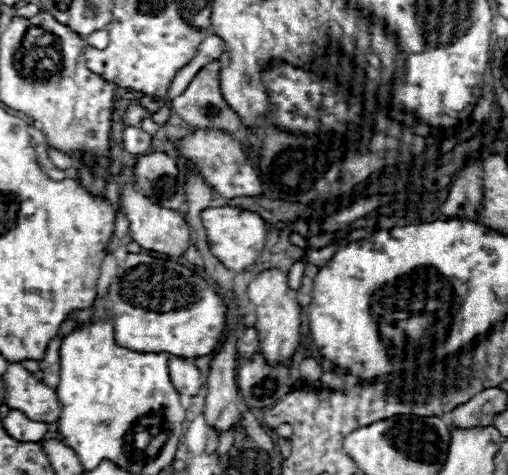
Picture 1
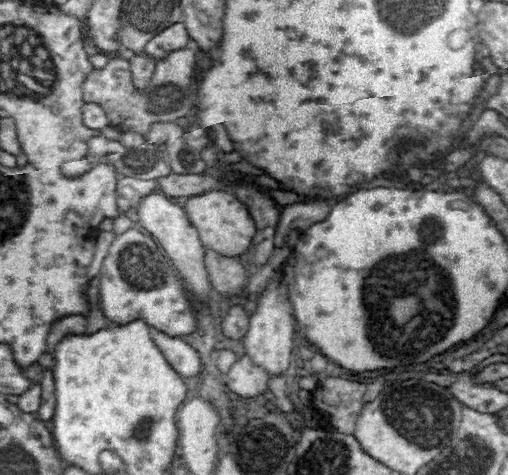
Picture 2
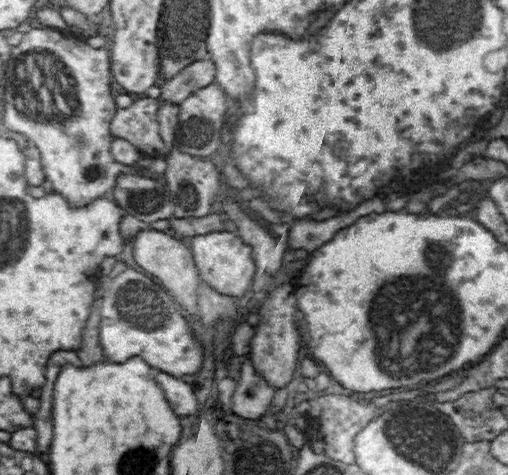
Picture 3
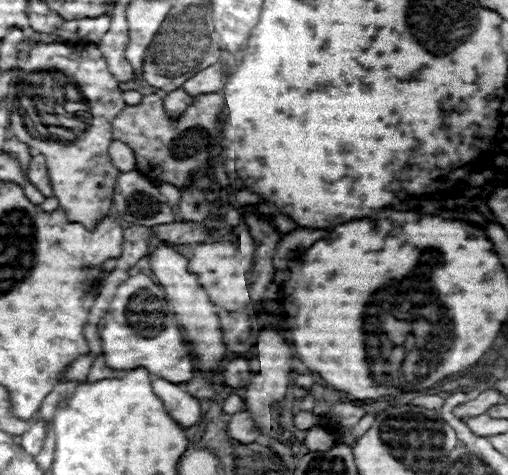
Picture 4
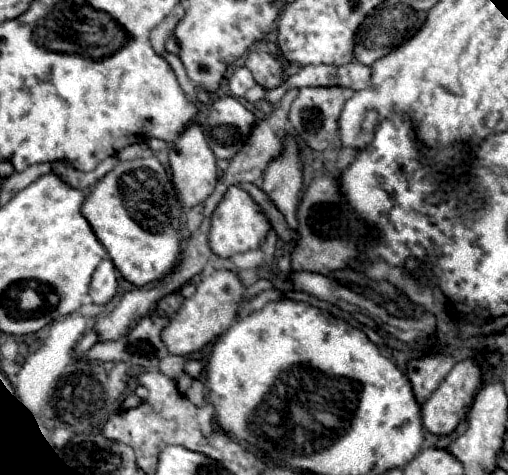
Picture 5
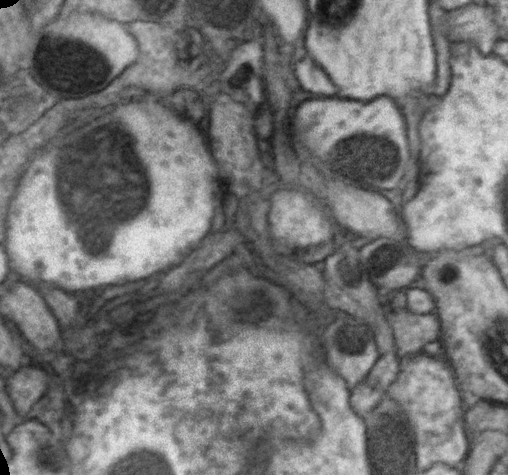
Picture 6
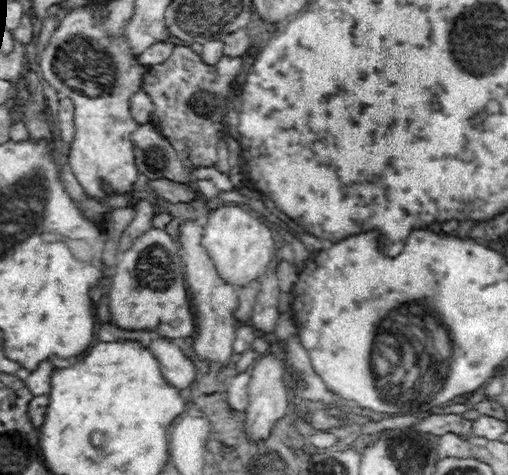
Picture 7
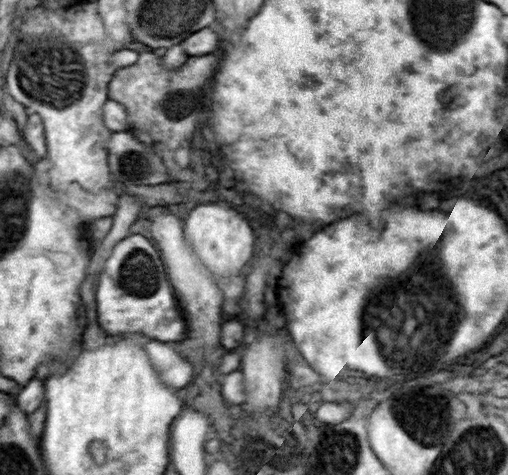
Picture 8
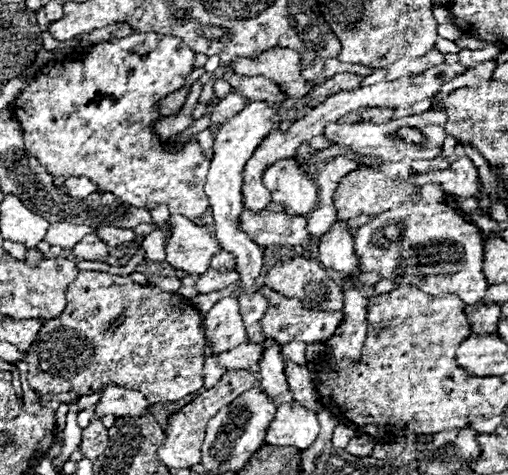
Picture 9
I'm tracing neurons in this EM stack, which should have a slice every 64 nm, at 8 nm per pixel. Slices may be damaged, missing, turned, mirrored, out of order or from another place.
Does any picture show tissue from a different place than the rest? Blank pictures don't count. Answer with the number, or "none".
9

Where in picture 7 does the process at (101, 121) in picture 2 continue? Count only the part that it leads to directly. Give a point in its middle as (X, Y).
(141, 106)

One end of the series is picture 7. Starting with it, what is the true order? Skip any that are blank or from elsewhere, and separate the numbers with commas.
7, 8, 4, 2, 3, 6, 5, 1

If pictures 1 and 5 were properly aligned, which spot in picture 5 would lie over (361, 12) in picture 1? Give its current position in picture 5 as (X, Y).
(492, 161)

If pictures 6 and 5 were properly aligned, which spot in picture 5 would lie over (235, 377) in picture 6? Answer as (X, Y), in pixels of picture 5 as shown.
(398, 200)

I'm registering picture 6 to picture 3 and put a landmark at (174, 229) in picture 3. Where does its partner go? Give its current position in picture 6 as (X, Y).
(355, 237)

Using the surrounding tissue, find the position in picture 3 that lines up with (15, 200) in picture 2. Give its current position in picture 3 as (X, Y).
(16, 238)

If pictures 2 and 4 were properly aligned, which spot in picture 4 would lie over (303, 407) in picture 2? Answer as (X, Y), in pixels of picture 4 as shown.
(300, 426)

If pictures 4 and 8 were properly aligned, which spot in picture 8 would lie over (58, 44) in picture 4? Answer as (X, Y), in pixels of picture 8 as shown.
(54, 4)

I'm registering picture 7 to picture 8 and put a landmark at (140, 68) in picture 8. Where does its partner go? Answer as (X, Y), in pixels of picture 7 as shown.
(174, 63)

